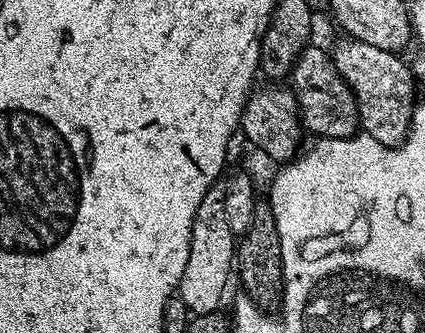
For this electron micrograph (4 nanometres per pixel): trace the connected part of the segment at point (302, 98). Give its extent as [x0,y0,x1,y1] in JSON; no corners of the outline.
[290,44,358,139]

